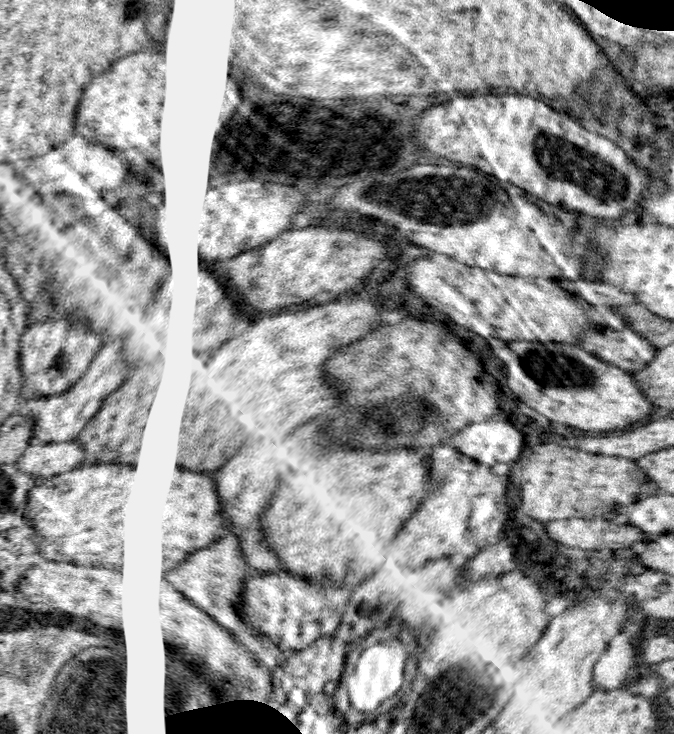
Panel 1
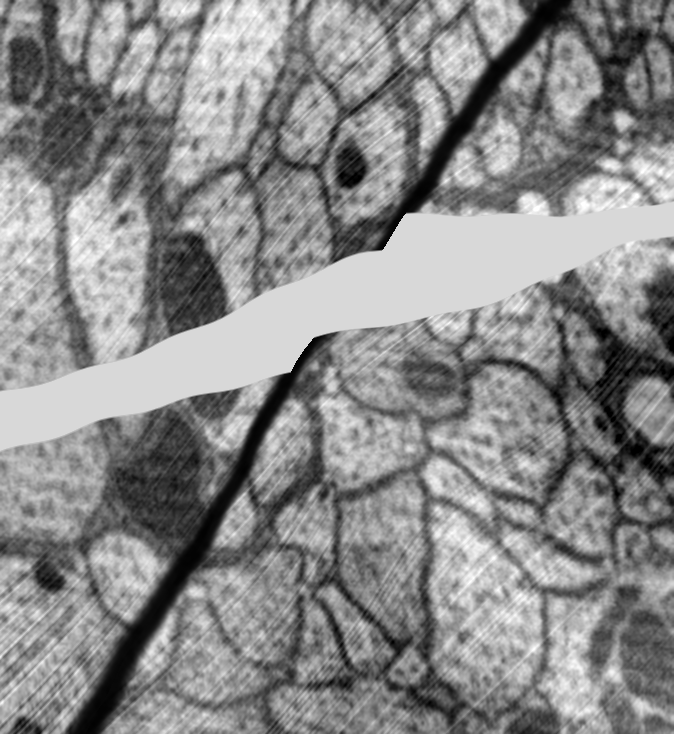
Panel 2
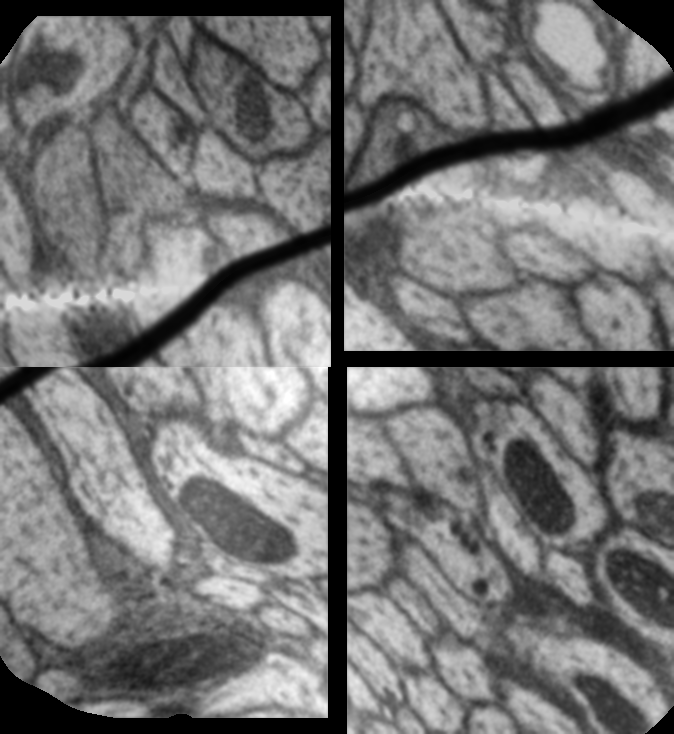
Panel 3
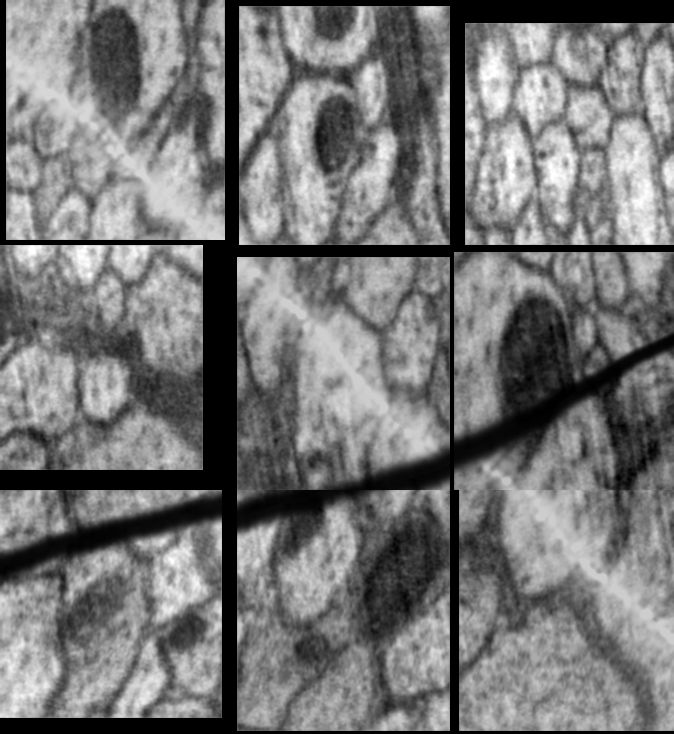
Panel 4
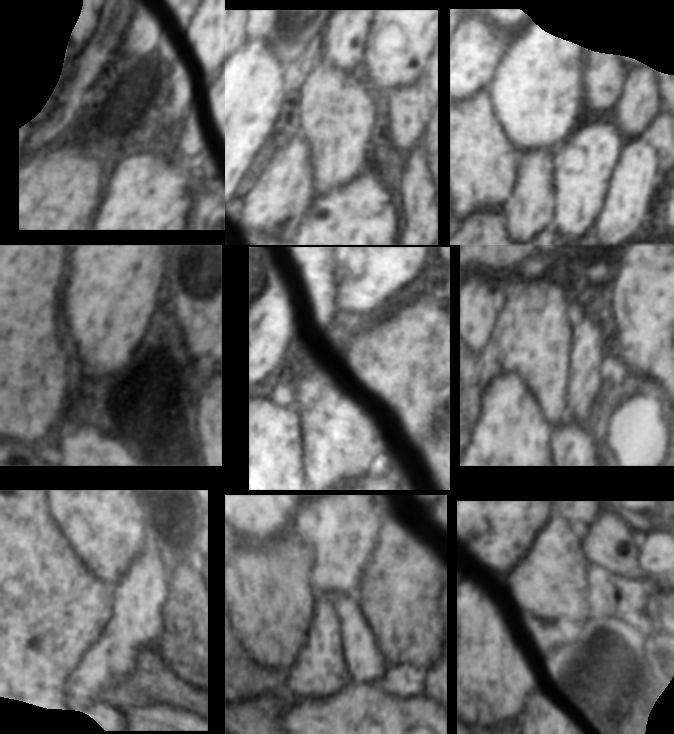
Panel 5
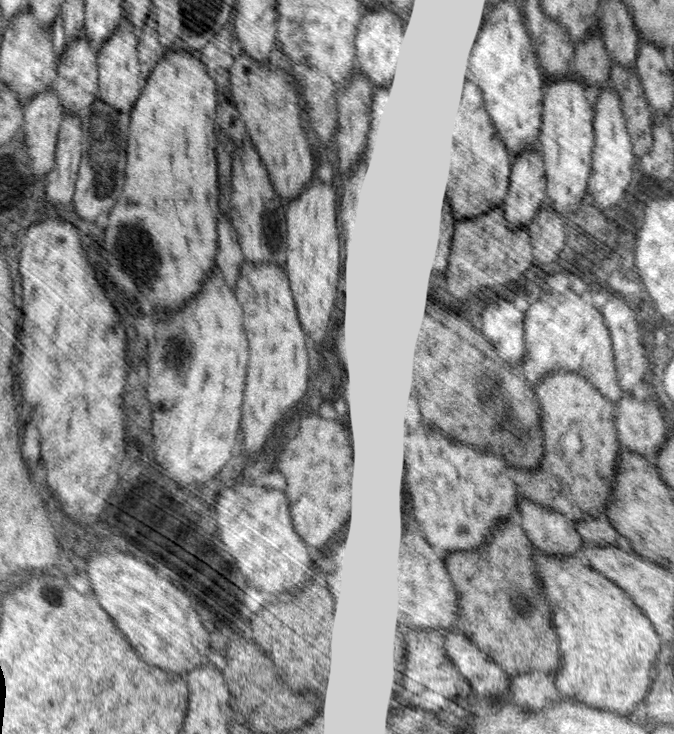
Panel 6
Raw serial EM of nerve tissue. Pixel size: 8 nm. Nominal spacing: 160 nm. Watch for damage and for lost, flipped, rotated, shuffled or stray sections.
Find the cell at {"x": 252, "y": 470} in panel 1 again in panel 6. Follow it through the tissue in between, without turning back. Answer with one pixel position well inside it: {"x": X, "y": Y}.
{"x": 552, "y": 533}

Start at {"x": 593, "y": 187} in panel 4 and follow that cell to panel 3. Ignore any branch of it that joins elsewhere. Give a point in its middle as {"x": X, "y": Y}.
{"x": 405, "y": 717}

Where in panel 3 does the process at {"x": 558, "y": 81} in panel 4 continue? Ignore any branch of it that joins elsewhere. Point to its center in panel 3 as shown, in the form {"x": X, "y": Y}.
{"x": 492, "y": 728}

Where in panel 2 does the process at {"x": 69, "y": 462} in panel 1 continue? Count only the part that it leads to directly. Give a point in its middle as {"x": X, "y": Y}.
{"x": 412, "y": 671}

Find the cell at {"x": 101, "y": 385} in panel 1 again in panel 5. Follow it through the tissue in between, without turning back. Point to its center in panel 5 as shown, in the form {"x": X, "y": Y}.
{"x": 361, "y": 650}

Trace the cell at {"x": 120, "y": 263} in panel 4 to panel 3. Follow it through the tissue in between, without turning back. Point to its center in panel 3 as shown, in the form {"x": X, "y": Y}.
{"x": 535, "y": 250}

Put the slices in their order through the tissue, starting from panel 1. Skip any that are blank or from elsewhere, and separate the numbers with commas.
1, 2, 5, 6, 3, 4

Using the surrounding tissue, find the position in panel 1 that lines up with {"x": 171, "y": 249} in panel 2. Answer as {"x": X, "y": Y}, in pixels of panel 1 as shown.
{"x": 477, "y": 188}

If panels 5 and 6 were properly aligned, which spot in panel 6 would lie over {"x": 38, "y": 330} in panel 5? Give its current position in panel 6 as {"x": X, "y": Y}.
{"x": 6, "y": 426}

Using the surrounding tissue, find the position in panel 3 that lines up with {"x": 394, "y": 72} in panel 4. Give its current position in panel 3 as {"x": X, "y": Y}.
{"x": 550, "y": 581}

